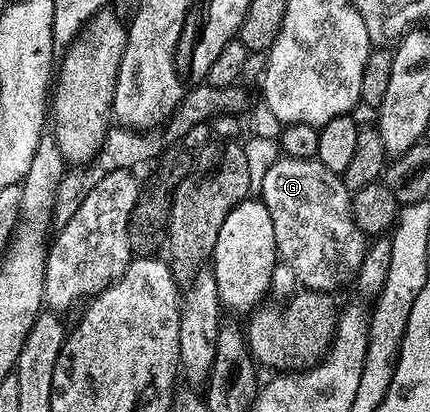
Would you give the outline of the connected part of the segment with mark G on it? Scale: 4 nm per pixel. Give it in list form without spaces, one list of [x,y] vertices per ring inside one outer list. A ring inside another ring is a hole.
[[[287,155],[279,158],[262,178],[258,196],[266,210],[270,210],[279,259],[288,263],[305,289],[332,294],[359,273],[366,237],[352,220],[348,187],[337,173],[326,170],[320,160]]]

